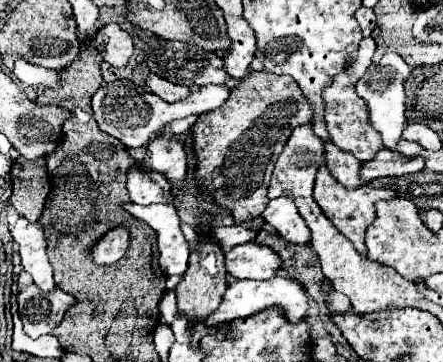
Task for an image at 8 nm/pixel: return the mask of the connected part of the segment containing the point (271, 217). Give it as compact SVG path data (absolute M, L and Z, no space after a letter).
M277 197L269 201L267 209L263 211L263 219L289 243L295 245L309 245L311 231L307 229L303 217L299 215L291 197Z

